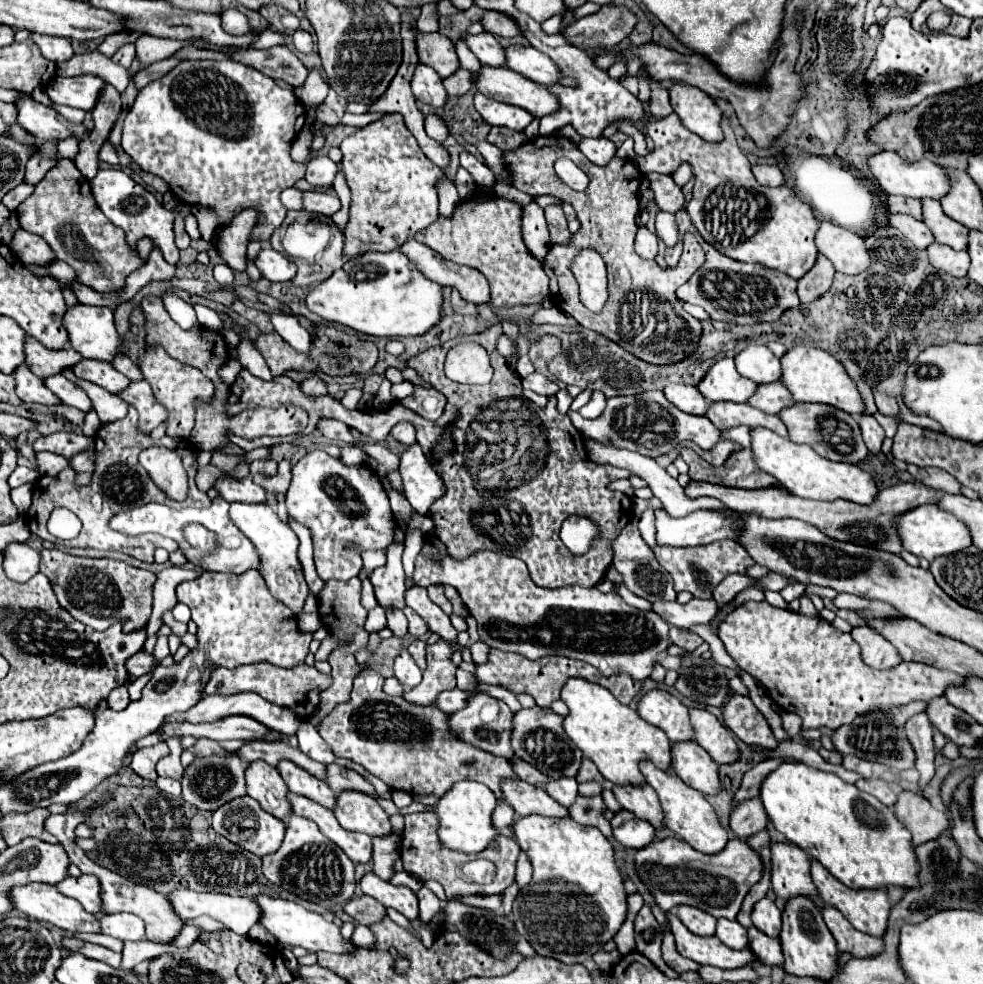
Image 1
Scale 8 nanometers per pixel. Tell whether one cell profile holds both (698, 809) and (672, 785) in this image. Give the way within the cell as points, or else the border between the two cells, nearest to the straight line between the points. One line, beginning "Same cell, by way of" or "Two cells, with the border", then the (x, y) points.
Same cell, by way of (686, 802)

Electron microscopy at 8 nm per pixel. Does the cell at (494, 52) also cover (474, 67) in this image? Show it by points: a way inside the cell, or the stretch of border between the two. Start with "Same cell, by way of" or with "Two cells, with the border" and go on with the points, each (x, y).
Two cells, with the border (461, 38), (465, 40), (465, 44), (470, 48), (470, 51), (472, 51), (472, 53), (476, 55), (476, 57), (478, 57), (480, 63), (482, 64)

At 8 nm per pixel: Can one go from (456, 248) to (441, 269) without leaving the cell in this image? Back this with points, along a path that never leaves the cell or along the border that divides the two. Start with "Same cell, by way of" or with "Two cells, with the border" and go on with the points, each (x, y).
Two cells, with the border (425, 245), (431, 248), (431, 250), (436, 251), (436, 253), (439, 253), (444, 259), (457, 263), (458, 265), (474, 267), (475, 270)

